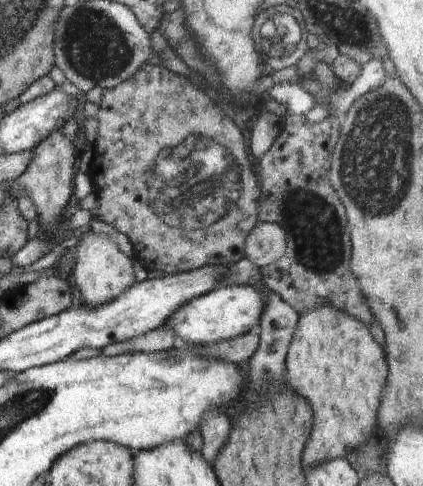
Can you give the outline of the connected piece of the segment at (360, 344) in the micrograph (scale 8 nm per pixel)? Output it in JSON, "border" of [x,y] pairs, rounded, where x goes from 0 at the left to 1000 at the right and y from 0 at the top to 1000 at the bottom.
{"border":[[[761,626],[707,650],[700,683],[681,714],[681,790],[728,819],[740,848],[740,874],[714,930],[716,967],[761,951],[816,942],[823,930],[894,895],[889,844],[898,831],[908,782],[917,774],[903,712],[879,695],[865,667]]]}

